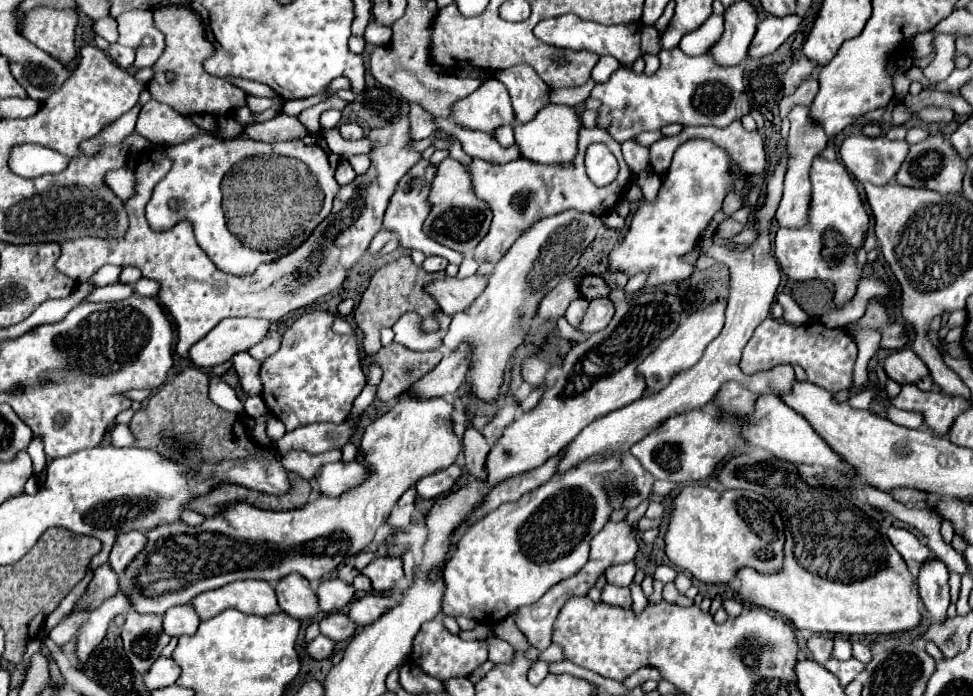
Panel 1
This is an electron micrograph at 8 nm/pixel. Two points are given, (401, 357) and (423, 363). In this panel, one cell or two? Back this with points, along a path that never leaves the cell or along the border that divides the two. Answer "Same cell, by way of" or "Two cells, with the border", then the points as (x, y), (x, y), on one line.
Same cell, by way of (412, 358)

